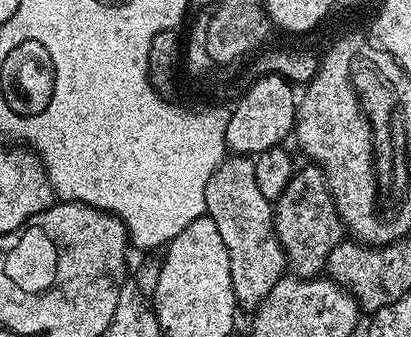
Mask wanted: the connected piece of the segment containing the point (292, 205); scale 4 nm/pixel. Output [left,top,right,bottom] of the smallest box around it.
[273,163,343,277]

